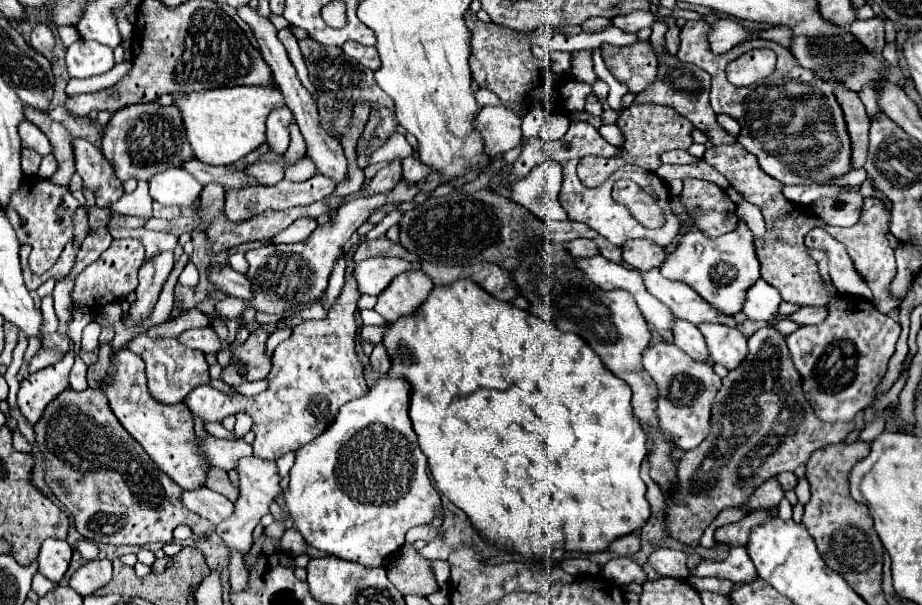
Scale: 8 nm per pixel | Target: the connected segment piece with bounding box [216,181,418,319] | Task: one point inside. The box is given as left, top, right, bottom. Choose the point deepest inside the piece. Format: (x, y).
(283, 276)

